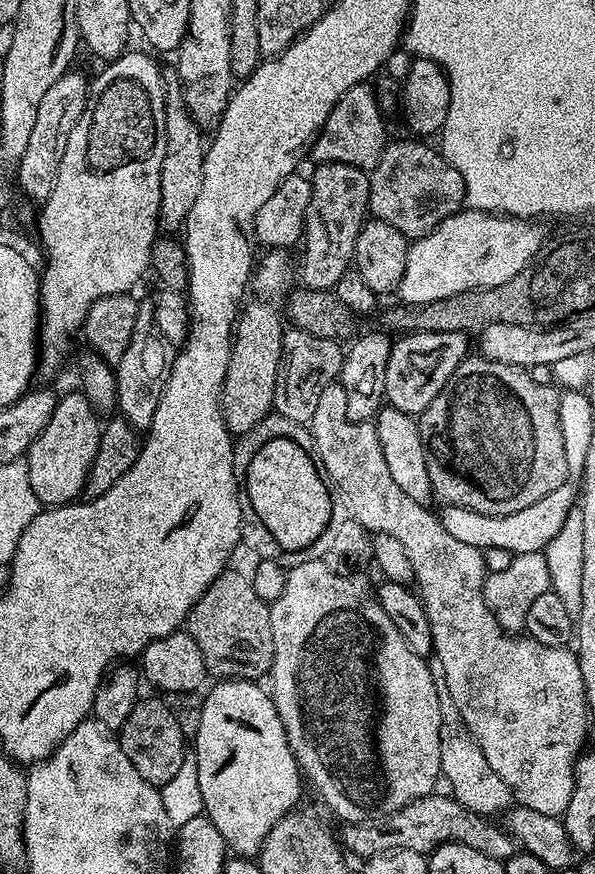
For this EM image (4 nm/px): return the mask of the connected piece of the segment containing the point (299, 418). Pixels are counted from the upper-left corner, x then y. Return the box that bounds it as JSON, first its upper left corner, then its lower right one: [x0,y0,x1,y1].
[272,327,345,425]

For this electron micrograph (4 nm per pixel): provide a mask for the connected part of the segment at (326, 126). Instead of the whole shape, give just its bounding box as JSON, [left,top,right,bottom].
[310,83,390,170]

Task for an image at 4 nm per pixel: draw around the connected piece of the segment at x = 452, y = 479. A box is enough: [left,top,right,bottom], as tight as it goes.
[418,354,568,516]

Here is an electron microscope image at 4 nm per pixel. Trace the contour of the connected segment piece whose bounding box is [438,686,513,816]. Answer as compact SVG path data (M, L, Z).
M438 687L438 704L442 715L442 726L439 727L439 750L442 753L440 769L443 779L450 784L449 791L453 799L476 813L494 816L505 811L513 801L512 791L506 786L502 778L494 773L493 767L486 762L485 755L477 746L476 740L469 734L461 711L450 692L444 687Z

